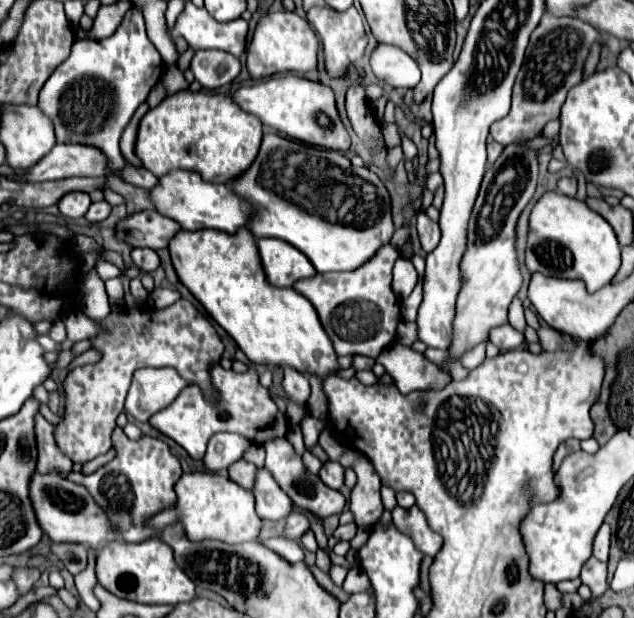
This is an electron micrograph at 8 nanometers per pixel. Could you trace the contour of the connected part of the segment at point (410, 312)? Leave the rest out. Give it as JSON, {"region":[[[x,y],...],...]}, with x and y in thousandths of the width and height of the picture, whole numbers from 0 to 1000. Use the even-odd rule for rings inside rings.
{"region":[[[667,448],[659,450],[659,456],[651,469],[651,476],[636,485],[634,490],[634,513],[637,518],[651,521],[656,519],[659,498],[666,489],[667,482]]]}

